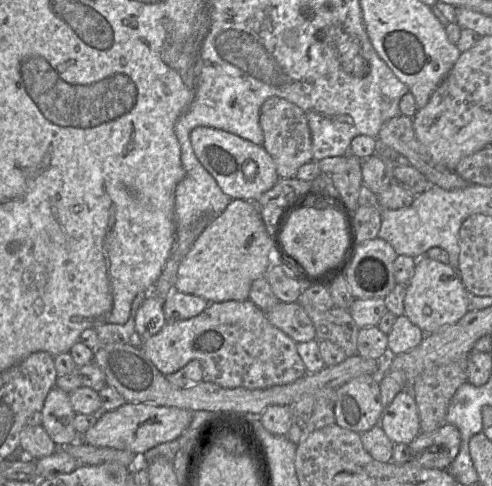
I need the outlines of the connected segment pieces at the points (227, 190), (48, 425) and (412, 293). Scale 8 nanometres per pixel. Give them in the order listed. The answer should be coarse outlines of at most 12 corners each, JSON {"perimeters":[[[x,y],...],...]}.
{"perimeters":[[[199,126],[190,142],[232,199],[257,200],[280,179],[264,147]],[[55,386],[41,426],[57,445],[80,440],[69,393]],[[427,256],[406,285],[404,315],[425,334],[458,322],[470,294]]]}

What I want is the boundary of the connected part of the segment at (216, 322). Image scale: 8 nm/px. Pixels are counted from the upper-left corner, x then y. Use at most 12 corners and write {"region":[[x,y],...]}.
{"region":[[250,300],[210,303],[138,345],[165,376],[263,389],[307,373]]}

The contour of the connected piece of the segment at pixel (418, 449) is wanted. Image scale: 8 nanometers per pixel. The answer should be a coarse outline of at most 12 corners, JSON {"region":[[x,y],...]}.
{"region":[[444,423],[420,432],[410,459],[447,469],[459,452],[460,432]]}

